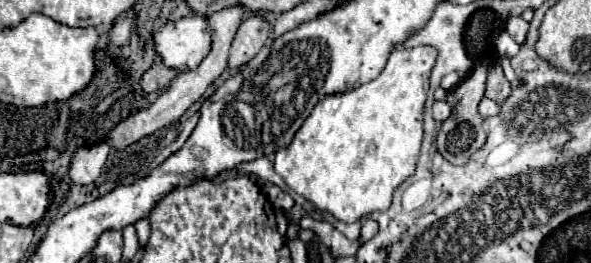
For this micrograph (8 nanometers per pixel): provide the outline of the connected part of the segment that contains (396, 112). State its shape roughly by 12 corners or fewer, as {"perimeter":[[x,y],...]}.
{"perimeter":[[433,47],[321,99],[275,171],[343,223],[417,167]]}

